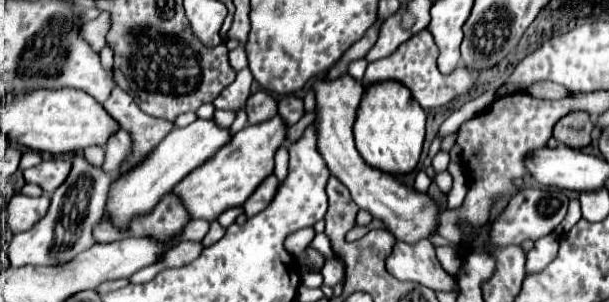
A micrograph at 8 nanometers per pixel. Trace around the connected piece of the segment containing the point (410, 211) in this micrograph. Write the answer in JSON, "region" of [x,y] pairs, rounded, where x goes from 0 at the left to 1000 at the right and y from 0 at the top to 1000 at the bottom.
{"region":[[[562,248],[555,262],[532,262],[522,255],[512,275],[516,321],[519,321],[519,394],[516,427],[522,454],[522,507],[535,533],[535,553],[545,586],[552,586],[578,646],[578,666],[604,699],[614,725],[624,725],[634,758],[663,805],[680,805],[690,791],[706,791],[706,778],[719,772],[722,745],[722,672],[703,646],[690,639],[680,619],[660,606],[650,579],[640,579],[627,560],[608,553],[588,507],[581,480],[578,414],[585,394],[585,361],[591,321],[598,308],[594,268],[585,268],[578,248]]]}

